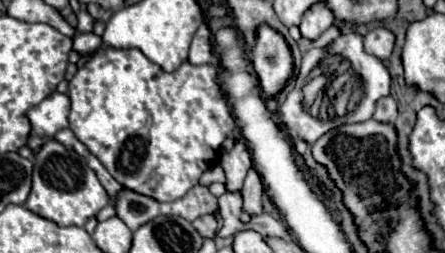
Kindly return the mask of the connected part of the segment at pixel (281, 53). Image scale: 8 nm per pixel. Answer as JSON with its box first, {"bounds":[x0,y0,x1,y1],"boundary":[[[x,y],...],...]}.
{"bounds":[247,25,293,97],"boundary":[[[267,25],[259,27],[257,43],[247,53],[247,57],[255,67],[265,97],[277,95],[293,73],[293,57],[289,45],[285,43],[283,35],[279,35],[275,29],[269,29]]]}

